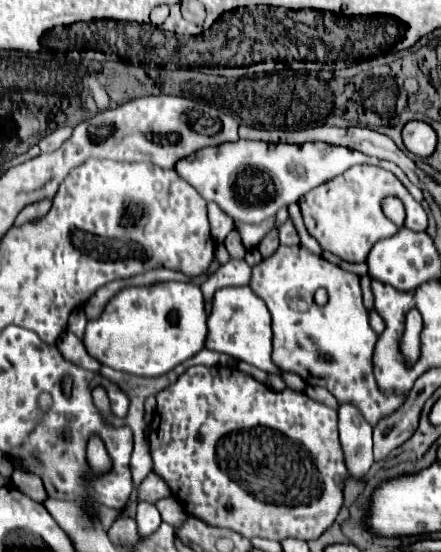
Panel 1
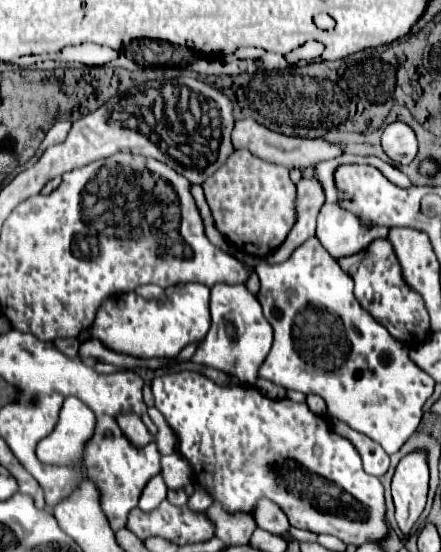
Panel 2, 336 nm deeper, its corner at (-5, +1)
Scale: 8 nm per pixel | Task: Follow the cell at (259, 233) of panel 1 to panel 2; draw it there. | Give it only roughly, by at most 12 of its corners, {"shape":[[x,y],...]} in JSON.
{"shape":[[235,150],[203,184],[215,228],[265,258],[297,222],[289,168]]}

